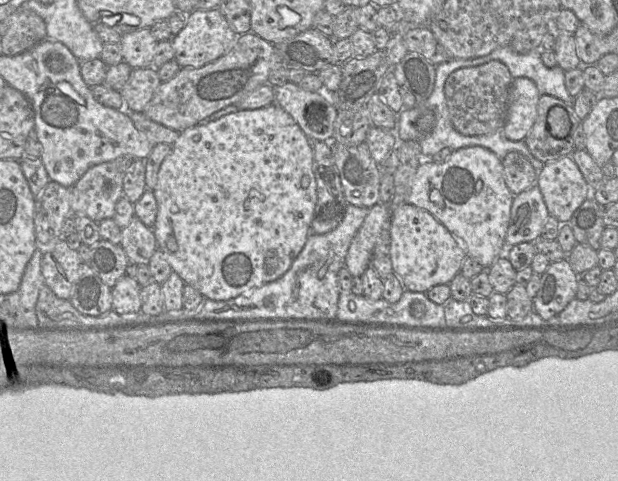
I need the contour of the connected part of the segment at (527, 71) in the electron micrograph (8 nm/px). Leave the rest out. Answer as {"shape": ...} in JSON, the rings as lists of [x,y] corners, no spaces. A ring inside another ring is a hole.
{"shape":[[[506,45],[486,56],[462,59],[460,64],[466,65],[466,62],[474,61],[474,66],[477,64],[479,66],[492,60],[504,63],[513,78],[524,77],[532,80],[540,95],[551,95],[573,105],[575,97],[571,96],[565,87],[565,71],[559,66],[546,67],[541,60],[541,54],[536,49],[527,54],[520,54]]]}

